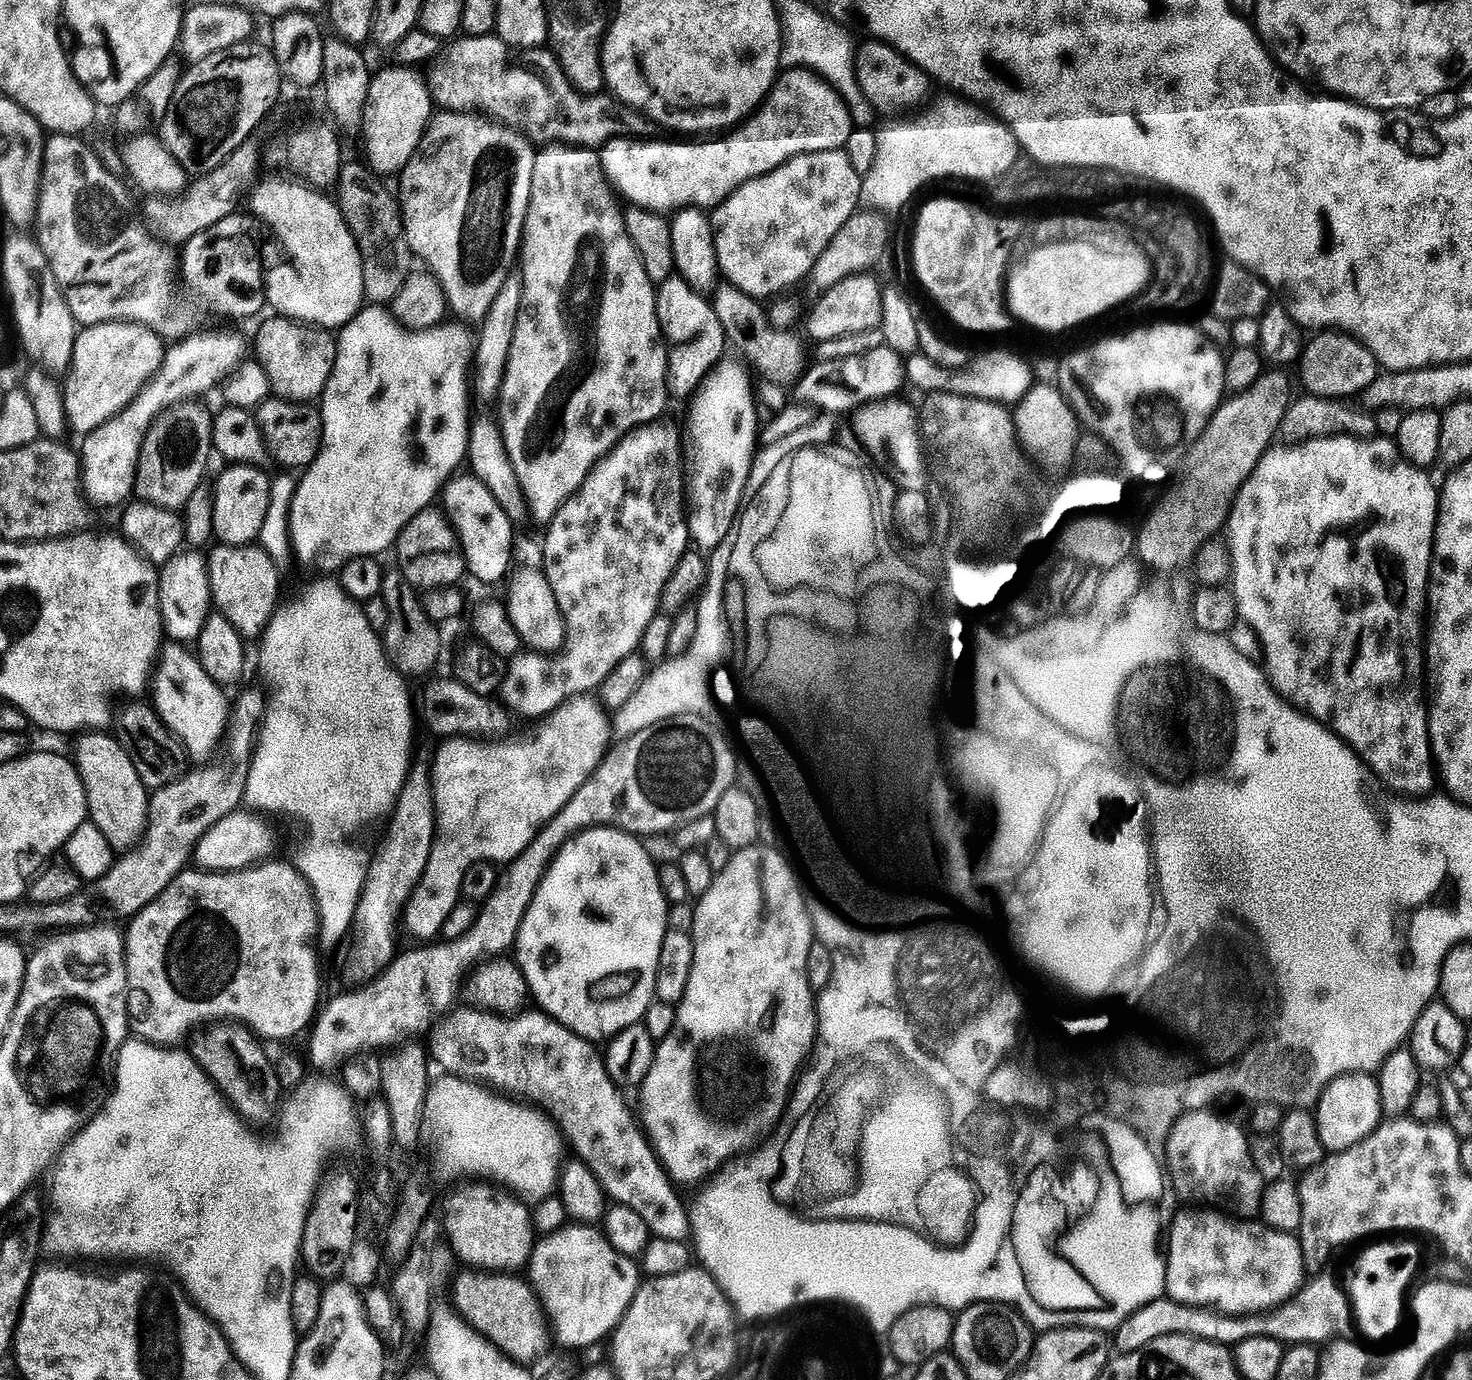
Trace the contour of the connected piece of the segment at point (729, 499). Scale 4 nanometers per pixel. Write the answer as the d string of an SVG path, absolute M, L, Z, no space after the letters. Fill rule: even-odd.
M736 364L721 368L708 376L691 401L693 414L688 432L686 428L690 441L688 534L691 543L700 550L717 548L737 527L738 517L746 504L744 491L750 488L748 479L762 429L751 378Z

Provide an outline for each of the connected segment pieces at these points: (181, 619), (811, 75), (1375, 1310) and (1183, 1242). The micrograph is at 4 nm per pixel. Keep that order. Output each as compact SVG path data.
M184 550L172 559L171 563L159 569L158 600L160 596L160 612L164 615L164 624L173 641L199 641L208 628L208 618L214 608L212 587L208 577L207 559L199 551Z
M796 66L777 79L767 100L739 127L719 138L705 139L708 140L705 144L636 140L640 138L628 134L613 138L599 149L608 183L625 201L632 200L628 202L651 212L672 214L687 206L715 209L747 180L772 172L790 158L845 147L844 143L852 136L854 117L835 88L828 92L831 86L823 76Z
M1384 1242L1376 1244L1361 1256L1355 1268L1348 1294L1353 1307L1357 1329L1370 1342L1381 1342L1387 1333L1402 1324L1400 1318L1407 1290L1415 1278L1422 1262L1422 1252L1414 1242Z
M1215 1209L1187 1210L1177 1211L1170 1224L1172 1256L1170 1252L1167 1295L1172 1300L1186 1306L1203 1306L1233 1318L1248 1318L1288 1303L1300 1291L1306 1280L1304 1252L1295 1235L1279 1232L1262 1222L1233 1220Z

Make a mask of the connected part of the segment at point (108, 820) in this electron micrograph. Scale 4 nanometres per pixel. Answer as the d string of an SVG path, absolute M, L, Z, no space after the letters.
M104 730L85 731L76 744L74 763L88 792L91 823L109 839L116 854L125 854L139 845L148 828L150 789L140 777L133 753L108 734Z

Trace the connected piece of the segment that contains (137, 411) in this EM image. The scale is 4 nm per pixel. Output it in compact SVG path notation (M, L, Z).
M150 392L140 393L132 400L130 406L124 408L114 419L85 435L82 455L86 458L86 466L88 466L86 468L88 494L94 500L104 502L104 510L125 505L133 497L140 454L154 424L150 420L152 414L154 408L150 408Z

